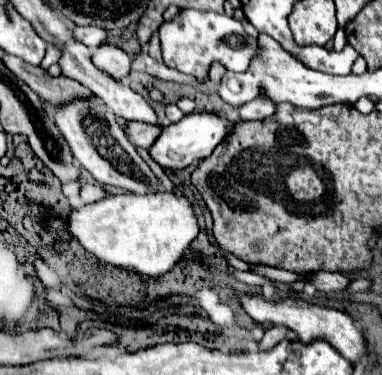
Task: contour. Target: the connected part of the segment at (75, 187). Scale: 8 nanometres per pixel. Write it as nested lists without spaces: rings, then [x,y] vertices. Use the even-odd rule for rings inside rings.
[[[70,182],[62,186],[64,195],[69,199],[71,206],[82,207],[84,204],[80,198],[80,182]]]

